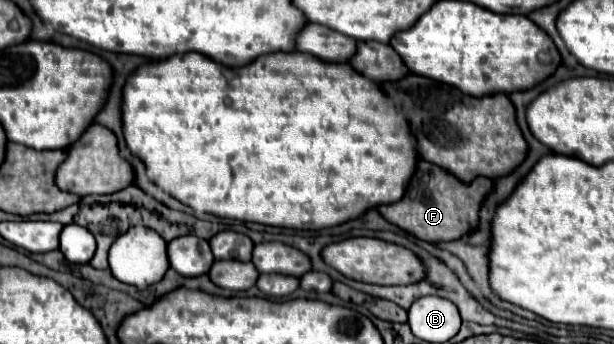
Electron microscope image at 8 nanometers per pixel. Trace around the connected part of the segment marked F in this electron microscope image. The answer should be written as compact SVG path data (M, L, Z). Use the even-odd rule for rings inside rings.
M419 163L417 175L413 177L413 187L423 187L423 191L407 191L401 201L391 205L381 205L381 215L401 229L413 233L415 237L429 241L429 243L441 243L441 241L455 241L463 235L469 235L479 225L479 209L483 199L493 191L493 179L477 177L473 183L465 185L445 169L433 165L433 163Z

